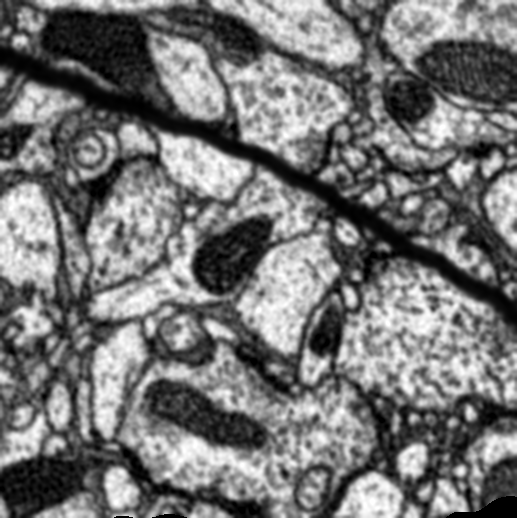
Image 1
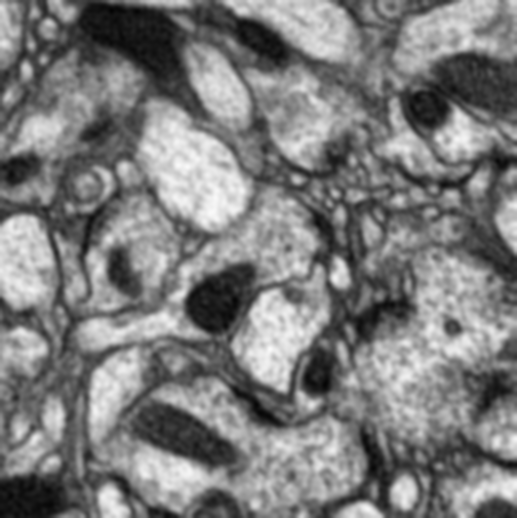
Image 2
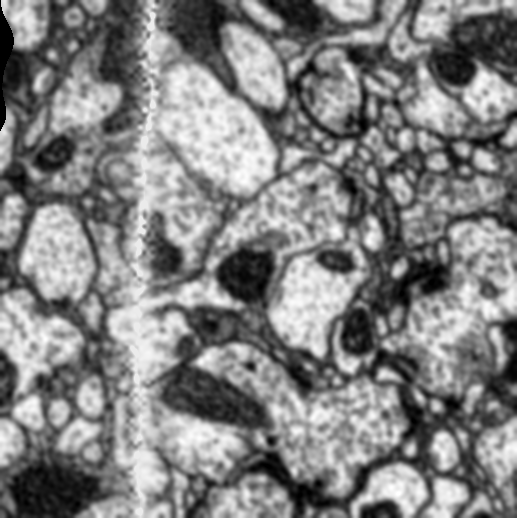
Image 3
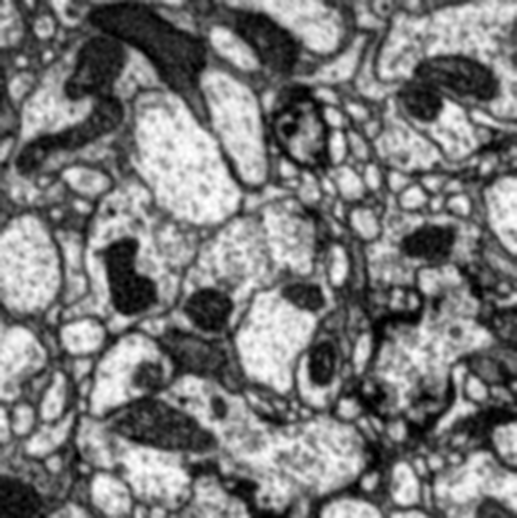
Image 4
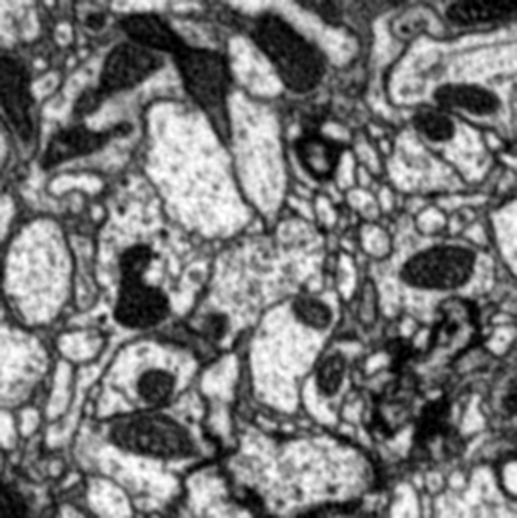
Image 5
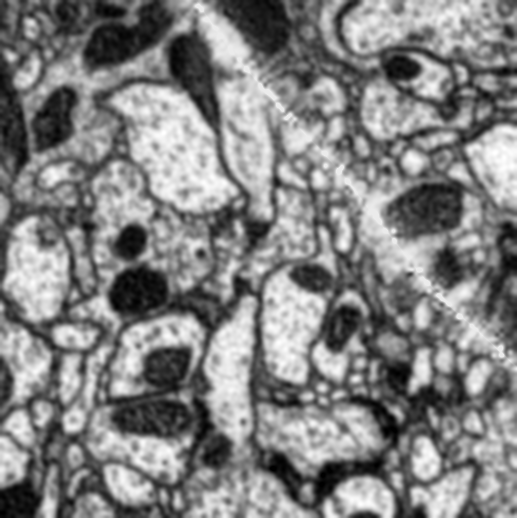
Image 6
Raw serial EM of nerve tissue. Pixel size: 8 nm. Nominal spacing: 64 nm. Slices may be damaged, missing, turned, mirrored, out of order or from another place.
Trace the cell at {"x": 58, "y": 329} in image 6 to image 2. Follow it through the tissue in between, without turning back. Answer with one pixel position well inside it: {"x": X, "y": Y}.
{"x": 279, "y": 241}

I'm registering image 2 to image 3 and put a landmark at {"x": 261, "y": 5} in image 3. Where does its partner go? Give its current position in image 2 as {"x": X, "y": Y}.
{"x": 234, "y": 38}

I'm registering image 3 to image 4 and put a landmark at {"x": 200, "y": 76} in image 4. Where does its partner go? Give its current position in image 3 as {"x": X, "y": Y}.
{"x": 228, "y": 43}

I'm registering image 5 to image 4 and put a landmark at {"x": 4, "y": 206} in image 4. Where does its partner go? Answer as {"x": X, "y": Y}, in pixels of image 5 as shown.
{"x": 17, "y": 211}

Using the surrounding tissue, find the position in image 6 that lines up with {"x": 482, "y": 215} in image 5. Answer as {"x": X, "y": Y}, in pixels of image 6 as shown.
{"x": 461, "y": 152}

